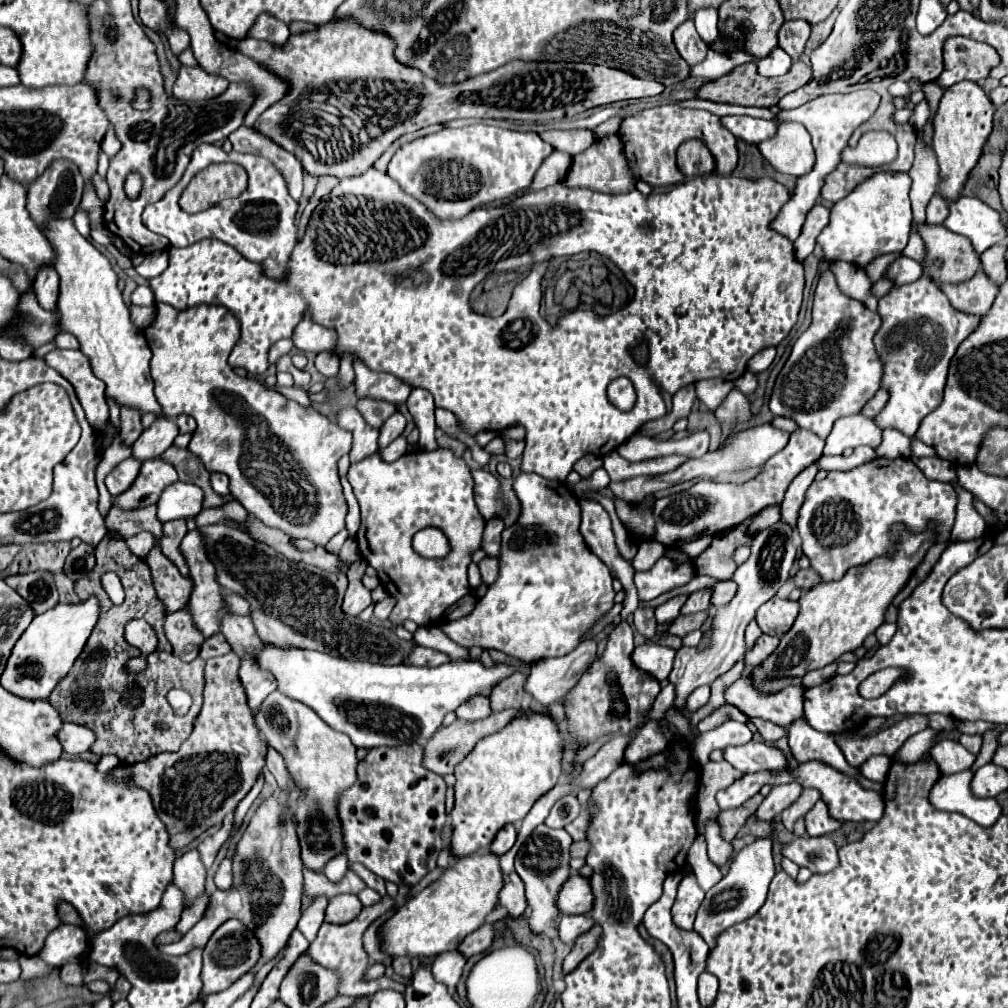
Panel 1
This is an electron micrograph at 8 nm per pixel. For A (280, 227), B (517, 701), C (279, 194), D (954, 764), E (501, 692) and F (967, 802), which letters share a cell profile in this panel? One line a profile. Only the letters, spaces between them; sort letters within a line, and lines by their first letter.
A C
B E
D
F

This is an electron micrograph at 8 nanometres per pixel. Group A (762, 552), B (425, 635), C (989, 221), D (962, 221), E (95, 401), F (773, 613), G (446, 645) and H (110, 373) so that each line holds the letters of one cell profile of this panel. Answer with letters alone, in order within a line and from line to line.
A
B G
C D
E
F
H

